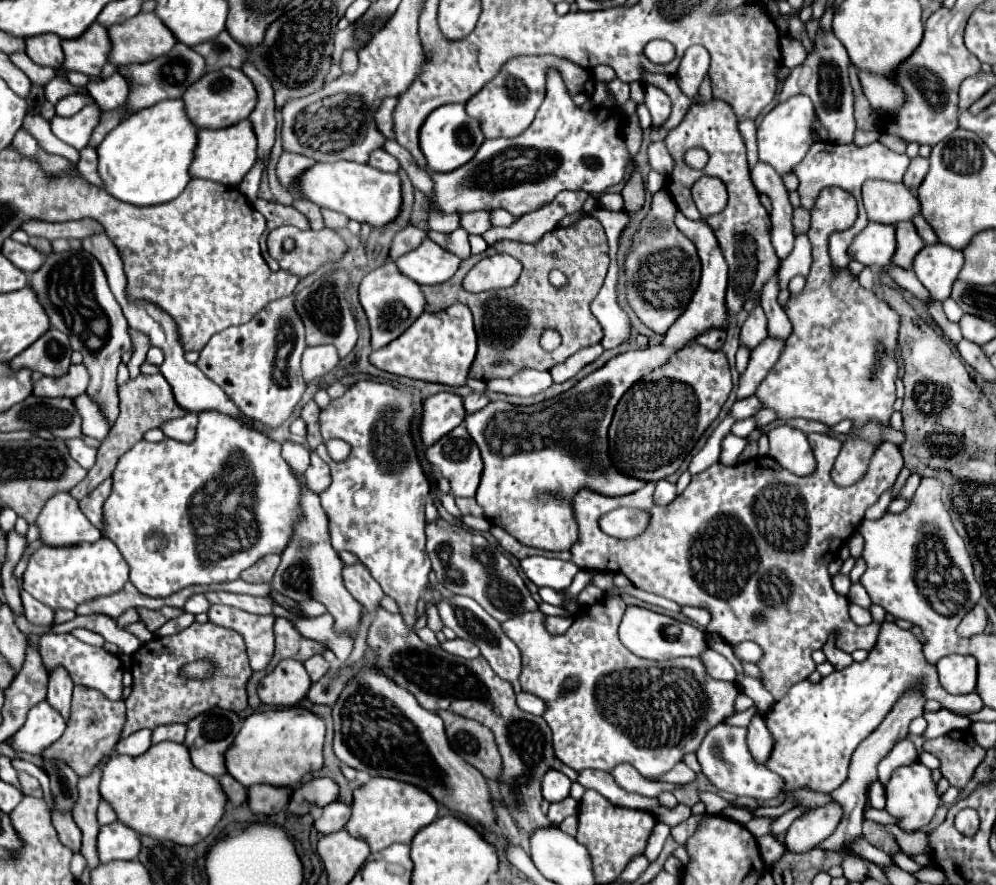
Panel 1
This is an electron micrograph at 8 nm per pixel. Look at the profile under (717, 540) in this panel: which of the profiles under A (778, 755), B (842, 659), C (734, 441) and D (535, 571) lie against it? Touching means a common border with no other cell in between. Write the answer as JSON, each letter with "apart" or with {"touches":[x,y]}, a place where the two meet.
{"A":{"touches":[790,688]},"B":{"touches":[844,651]},"C":{"touches":[726,465]},"D":{"touches":[555,558]}}

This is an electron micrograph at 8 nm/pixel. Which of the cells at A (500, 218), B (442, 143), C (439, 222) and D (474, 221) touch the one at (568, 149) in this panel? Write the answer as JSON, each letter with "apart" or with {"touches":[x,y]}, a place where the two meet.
{"A":{"touches":[505,210]},"B":{"touches":[462,164]},"C":{"touches":[443,211]},"D":{"touches":[476,210]}}

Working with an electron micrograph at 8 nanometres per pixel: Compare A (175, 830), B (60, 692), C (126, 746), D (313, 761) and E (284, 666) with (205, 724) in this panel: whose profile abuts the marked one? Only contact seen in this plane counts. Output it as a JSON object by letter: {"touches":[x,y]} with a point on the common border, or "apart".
{"A":{"touches":[195,765]},"B":"apart","C":"apart","D":{"touches":[231,745]},"E":"apart"}

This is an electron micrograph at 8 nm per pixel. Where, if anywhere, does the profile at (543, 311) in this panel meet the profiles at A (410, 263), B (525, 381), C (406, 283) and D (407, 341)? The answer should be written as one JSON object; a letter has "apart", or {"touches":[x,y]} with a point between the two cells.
{"A":{"touches":[446,280]},"B":{"touches":[518,372]},"C":{"touches":[425,297]},"D":{"touches":[473,324]}}

